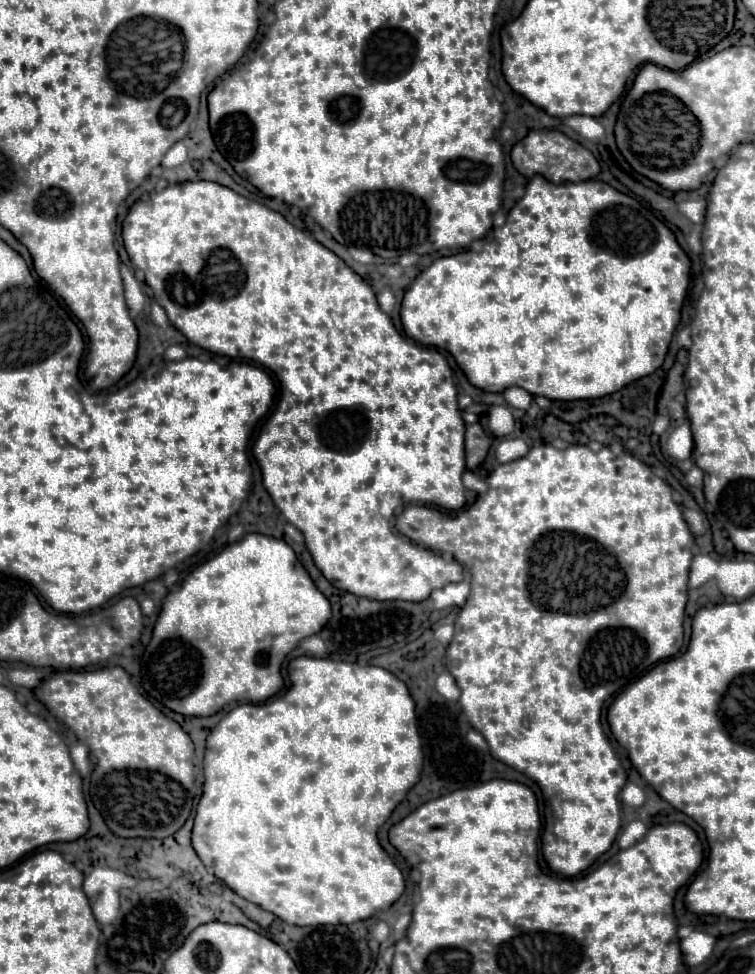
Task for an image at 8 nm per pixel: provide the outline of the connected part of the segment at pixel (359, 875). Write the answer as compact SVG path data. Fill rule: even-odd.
M295 658L289 662L289 680L291 688L279 696L263 704L241 704L233 708L219 724L217 734L215 728L207 738L205 748L205 786L203 796L197 806L195 826L193 826L193 848L199 854L201 862L213 868L215 876L223 880L231 890L235 890L241 898L259 904L261 908L273 912L281 920L295 926L325 926L337 924L353 924L365 918L371 918L377 910L389 908L399 896L405 892L405 880L401 870L393 864L389 854L381 848L377 830L391 816L391 812L403 802L407 792L419 782L423 768L423 750L421 738L417 732L417 716L415 716L415 700L411 698L405 682L401 682L389 670L379 666L359 666L357 663L329 660L329 658ZM385 776L393 776L393 792L381 790L381 780ZM393 796L393 804L385 804Z

